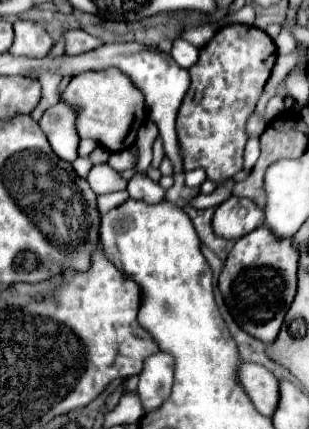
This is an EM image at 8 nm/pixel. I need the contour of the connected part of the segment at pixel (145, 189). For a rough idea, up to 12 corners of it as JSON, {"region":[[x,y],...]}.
{"region":[[143,173],[133,175],[127,191],[133,199],[159,203],[165,189]]}

